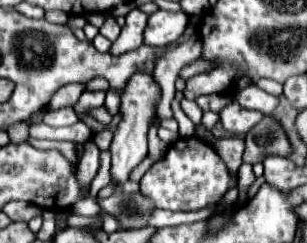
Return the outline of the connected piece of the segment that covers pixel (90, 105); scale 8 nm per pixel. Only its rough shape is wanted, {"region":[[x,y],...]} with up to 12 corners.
{"region":[[83,92],[77,104],[79,120],[93,134],[107,128],[89,114],[103,106],[105,92]]}

